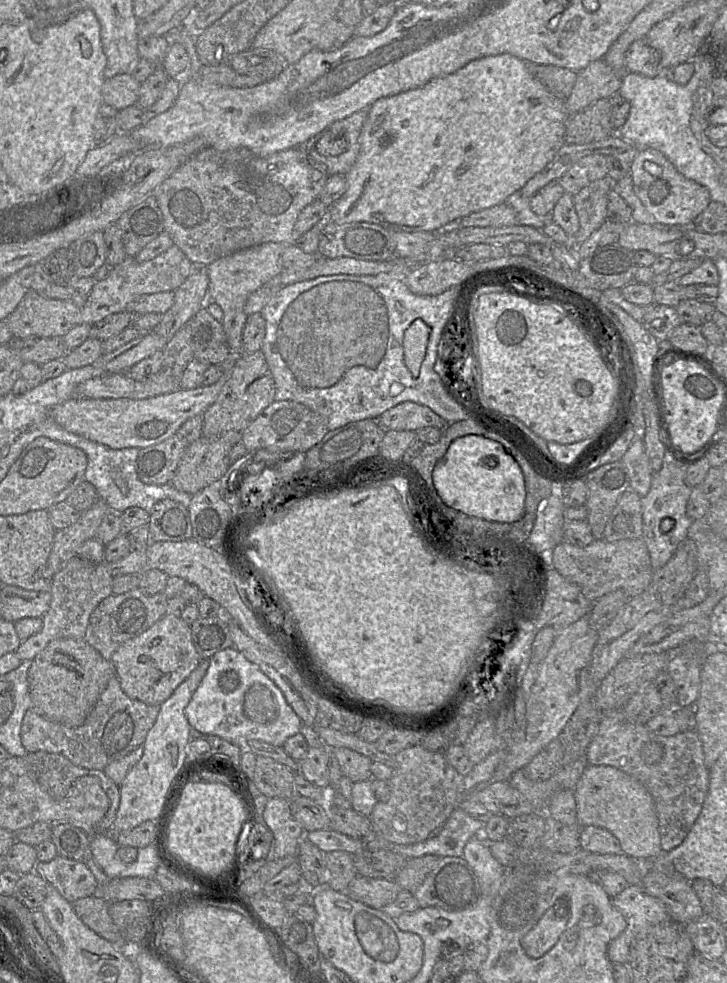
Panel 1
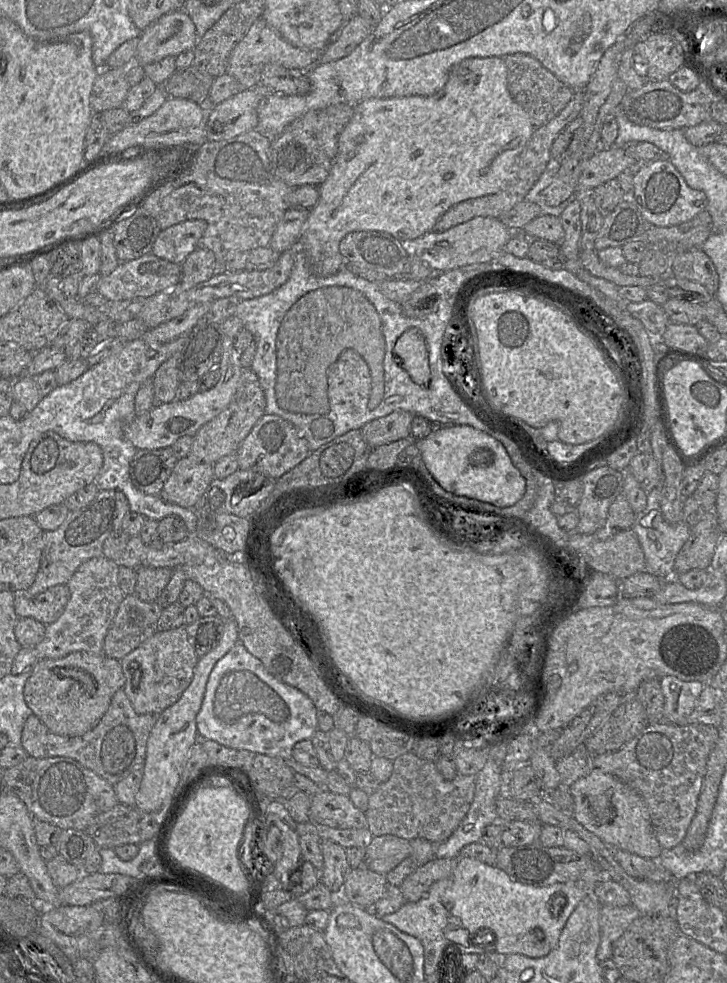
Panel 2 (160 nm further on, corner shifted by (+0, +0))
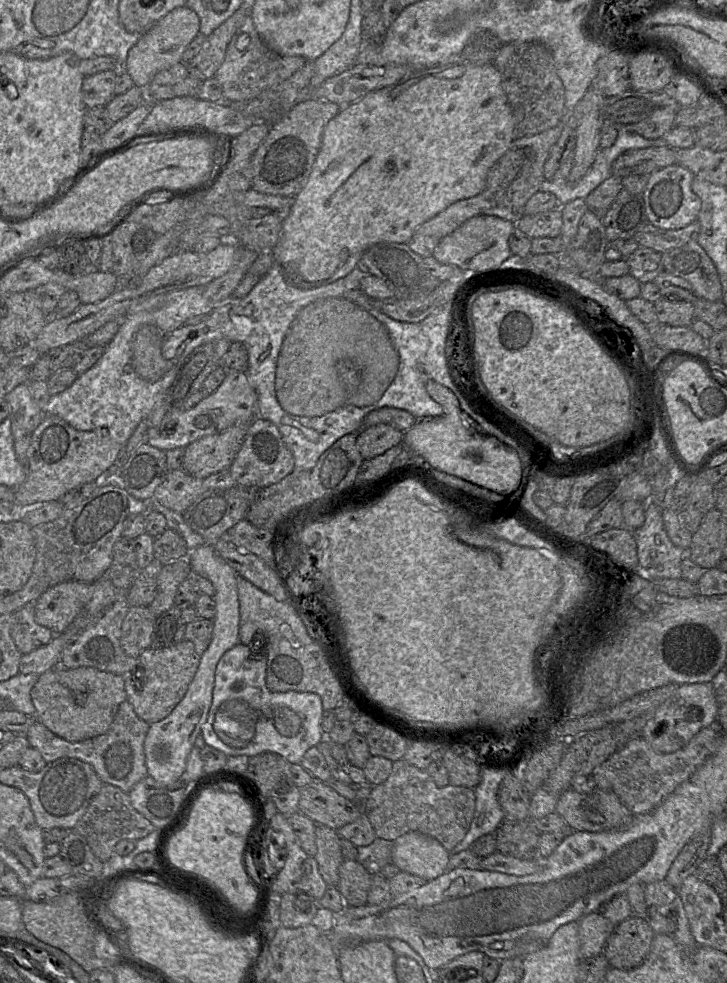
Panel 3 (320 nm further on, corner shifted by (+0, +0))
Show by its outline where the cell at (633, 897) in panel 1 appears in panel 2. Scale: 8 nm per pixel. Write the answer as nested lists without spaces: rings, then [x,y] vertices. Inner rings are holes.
[[[632,904],[623,907],[601,906],[599,917],[601,936],[596,954],[599,962],[611,959],[613,943],[640,915]]]

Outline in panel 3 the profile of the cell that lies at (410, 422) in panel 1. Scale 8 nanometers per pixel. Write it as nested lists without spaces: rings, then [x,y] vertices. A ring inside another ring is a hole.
[[[377,424],[357,433],[357,448],[364,460],[385,453],[390,448],[402,445],[404,432],[389,424]]]

